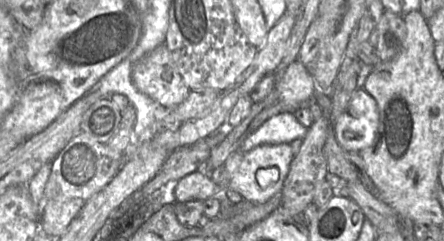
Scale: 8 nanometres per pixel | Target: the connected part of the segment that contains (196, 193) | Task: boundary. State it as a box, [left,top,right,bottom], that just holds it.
[174,170,227,202]

